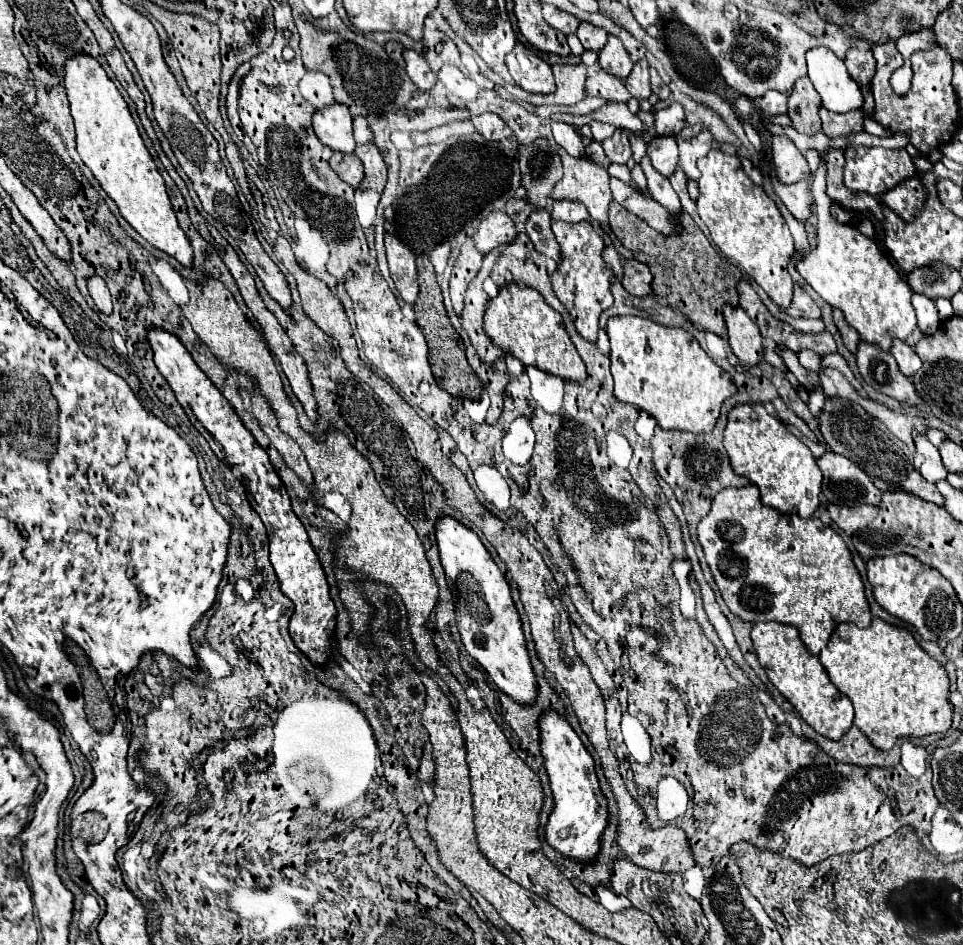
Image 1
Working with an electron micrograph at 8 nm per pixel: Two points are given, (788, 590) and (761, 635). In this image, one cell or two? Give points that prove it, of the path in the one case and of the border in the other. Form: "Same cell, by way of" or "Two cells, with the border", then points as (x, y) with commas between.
Two cells, with the border (753, 624), (759, 622), (778, 622), (784, 625), (791, 625), (799, 629), (800, 637), (806, 649), (812, 655), (819, 656)

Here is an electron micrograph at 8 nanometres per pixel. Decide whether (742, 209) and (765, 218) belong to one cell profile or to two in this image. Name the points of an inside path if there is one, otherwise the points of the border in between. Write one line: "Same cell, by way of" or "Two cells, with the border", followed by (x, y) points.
Same cell, by way of (754, 212)

